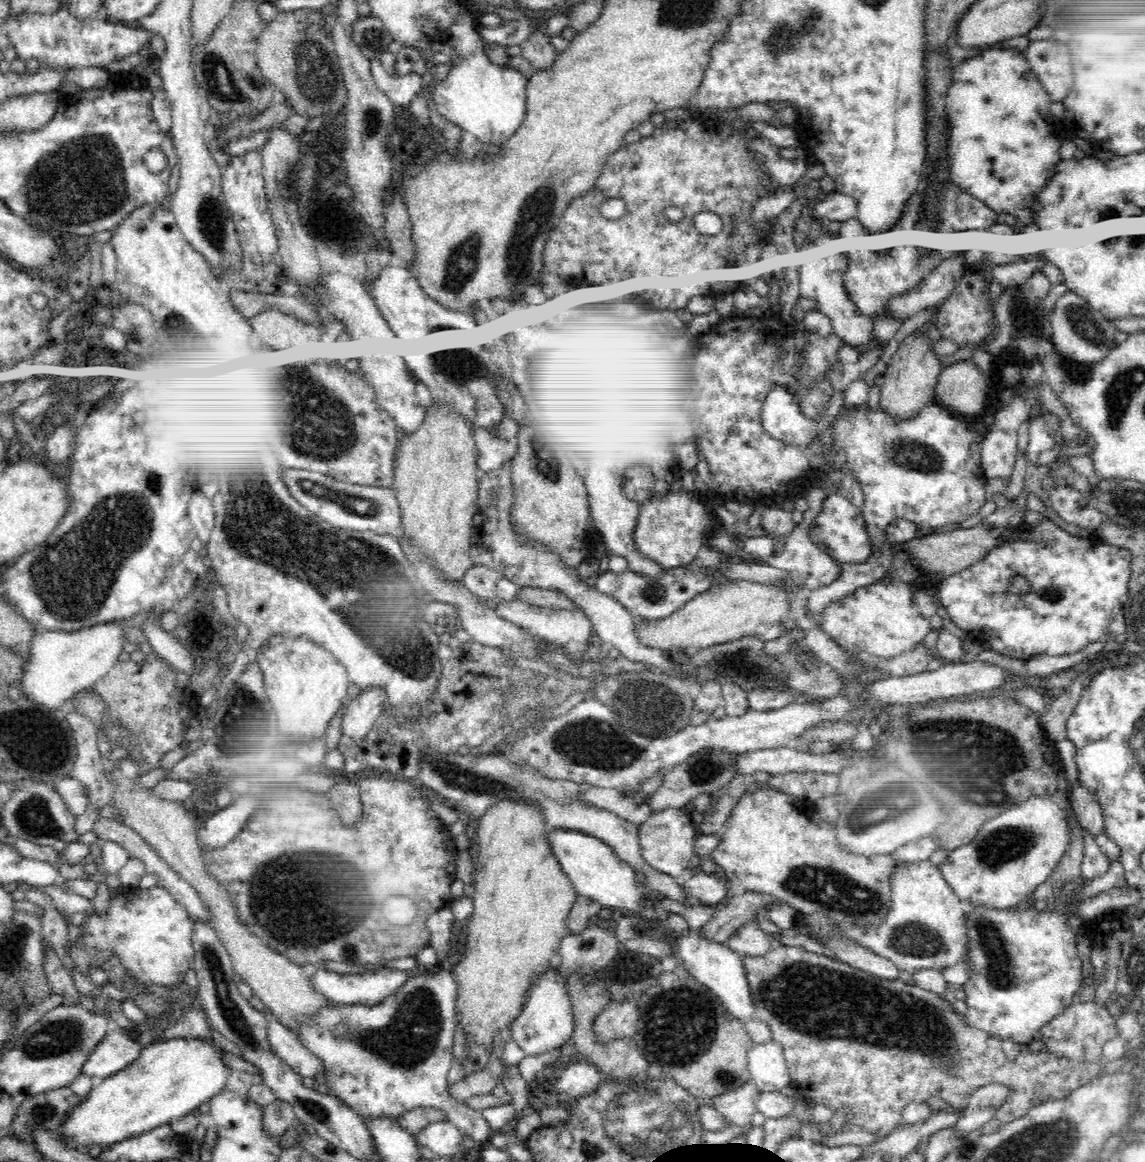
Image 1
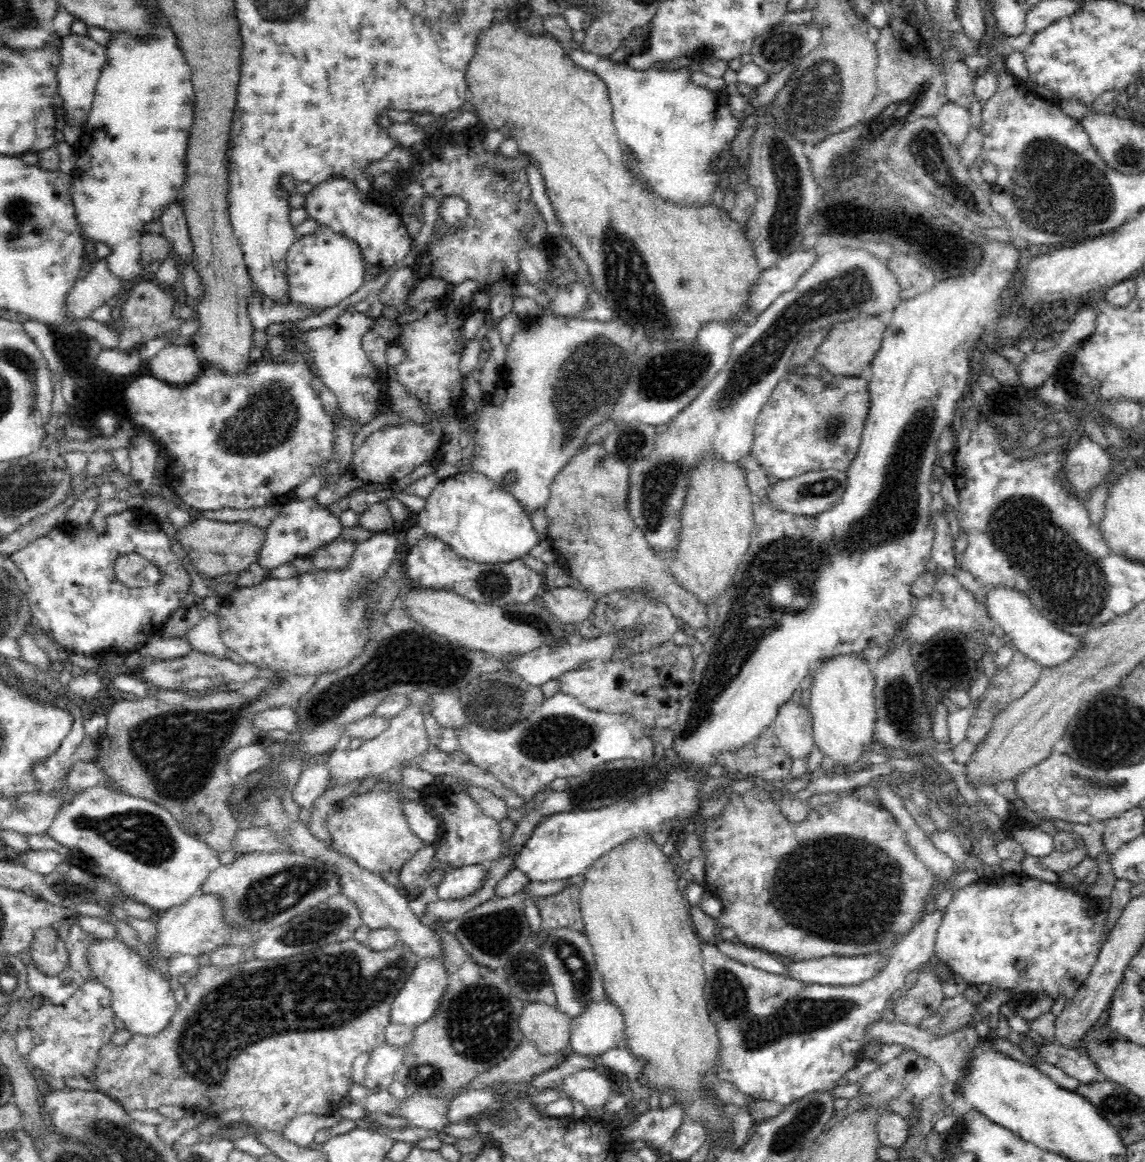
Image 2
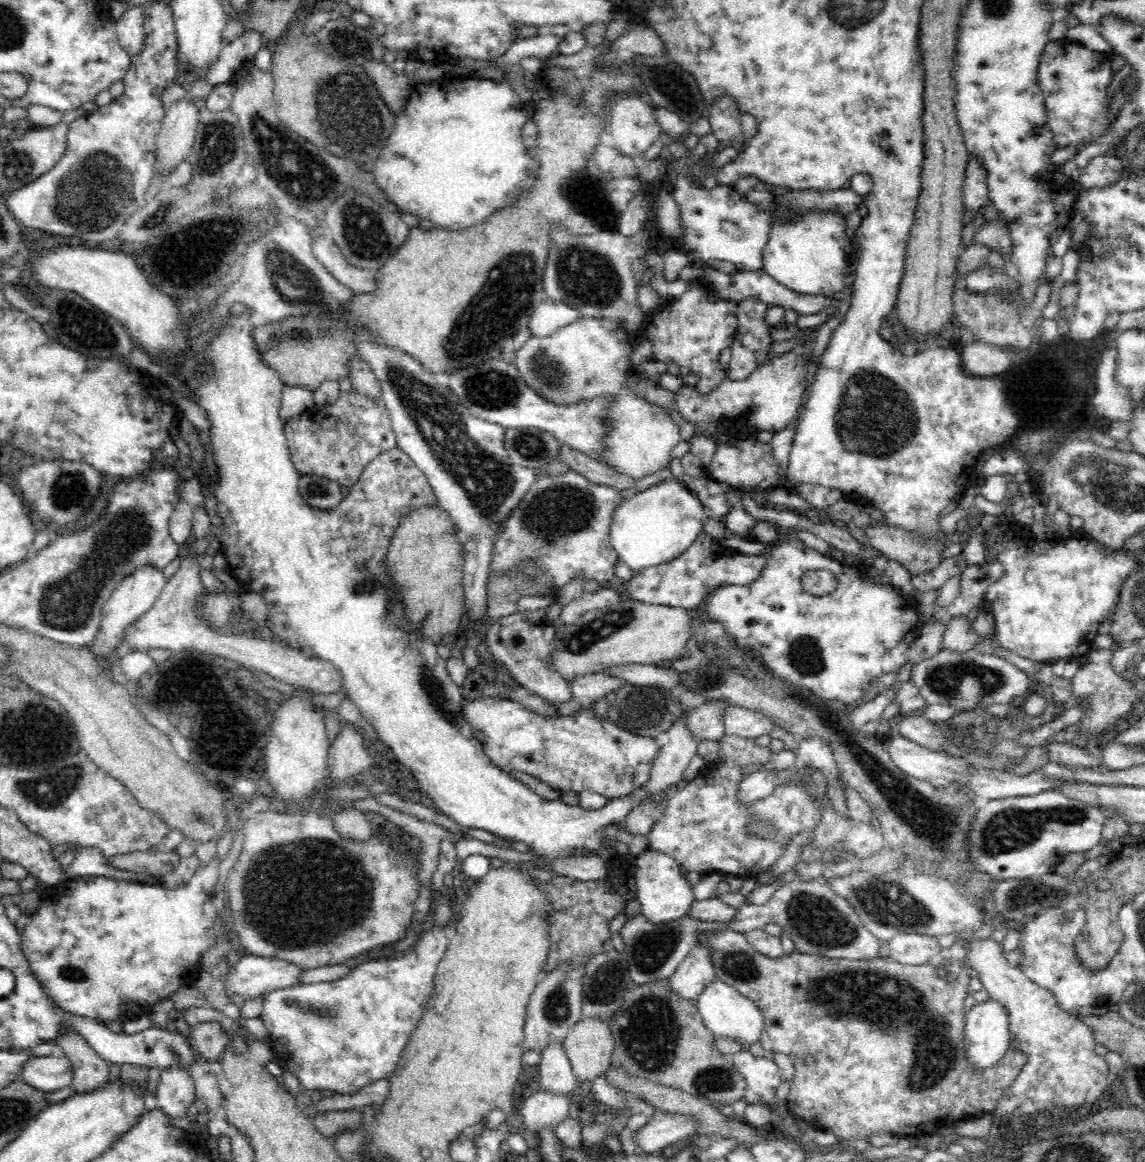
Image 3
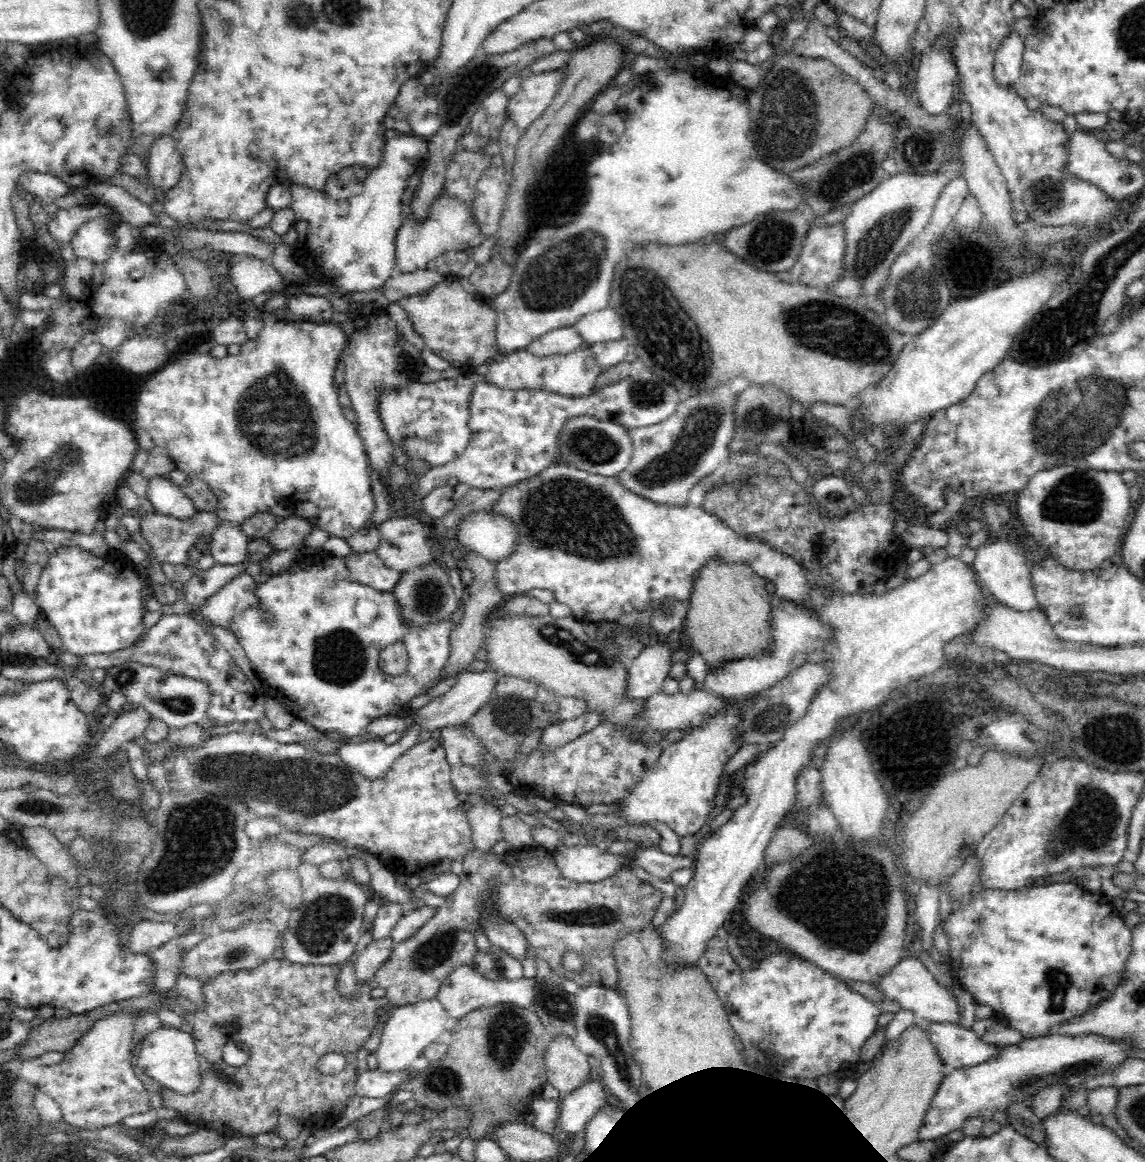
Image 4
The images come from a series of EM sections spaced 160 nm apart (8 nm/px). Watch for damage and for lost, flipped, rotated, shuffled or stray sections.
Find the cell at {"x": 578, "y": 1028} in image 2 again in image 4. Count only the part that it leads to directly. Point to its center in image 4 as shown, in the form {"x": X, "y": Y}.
{"x": 576, "y": 1110}

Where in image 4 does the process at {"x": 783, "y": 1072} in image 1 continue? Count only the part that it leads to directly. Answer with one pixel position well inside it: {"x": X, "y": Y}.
{"x": 373, "y": 1084}

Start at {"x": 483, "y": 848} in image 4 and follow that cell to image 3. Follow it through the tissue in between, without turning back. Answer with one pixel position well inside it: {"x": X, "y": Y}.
{"x": 668, "y": 767}

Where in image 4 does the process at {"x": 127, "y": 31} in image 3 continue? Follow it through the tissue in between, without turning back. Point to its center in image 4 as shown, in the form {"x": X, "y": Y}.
{"x": 1007, "y": 67}

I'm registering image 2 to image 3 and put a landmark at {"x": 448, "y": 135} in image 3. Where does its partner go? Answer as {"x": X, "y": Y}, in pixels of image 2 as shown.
{"x": 696, "y": 135}

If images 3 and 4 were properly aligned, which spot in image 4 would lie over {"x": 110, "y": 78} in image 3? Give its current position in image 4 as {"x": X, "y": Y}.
{"x": 1034, "y": 78}

